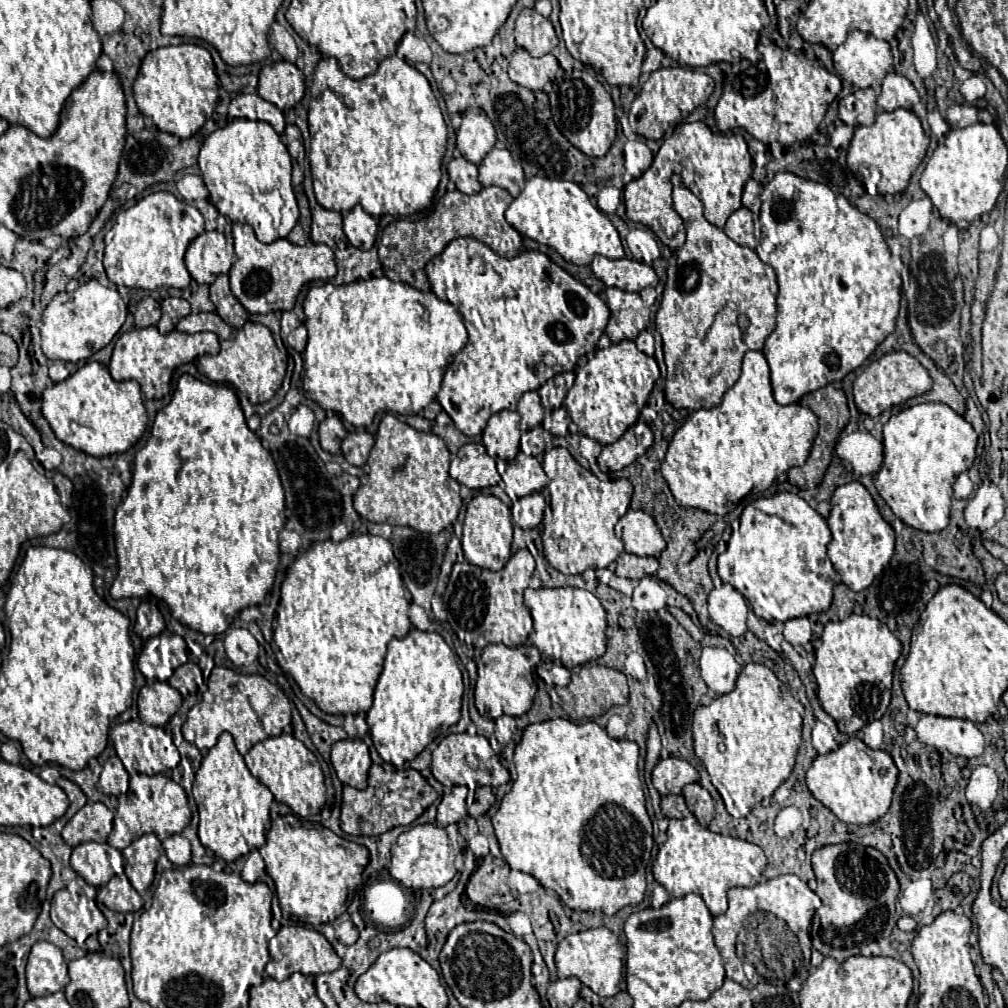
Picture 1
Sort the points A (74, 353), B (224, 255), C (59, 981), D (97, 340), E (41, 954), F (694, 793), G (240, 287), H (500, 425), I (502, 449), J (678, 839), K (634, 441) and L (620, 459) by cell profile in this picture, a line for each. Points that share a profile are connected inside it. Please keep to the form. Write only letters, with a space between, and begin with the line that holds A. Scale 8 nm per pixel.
A D
B
C E
F
G
H I
J
K L

